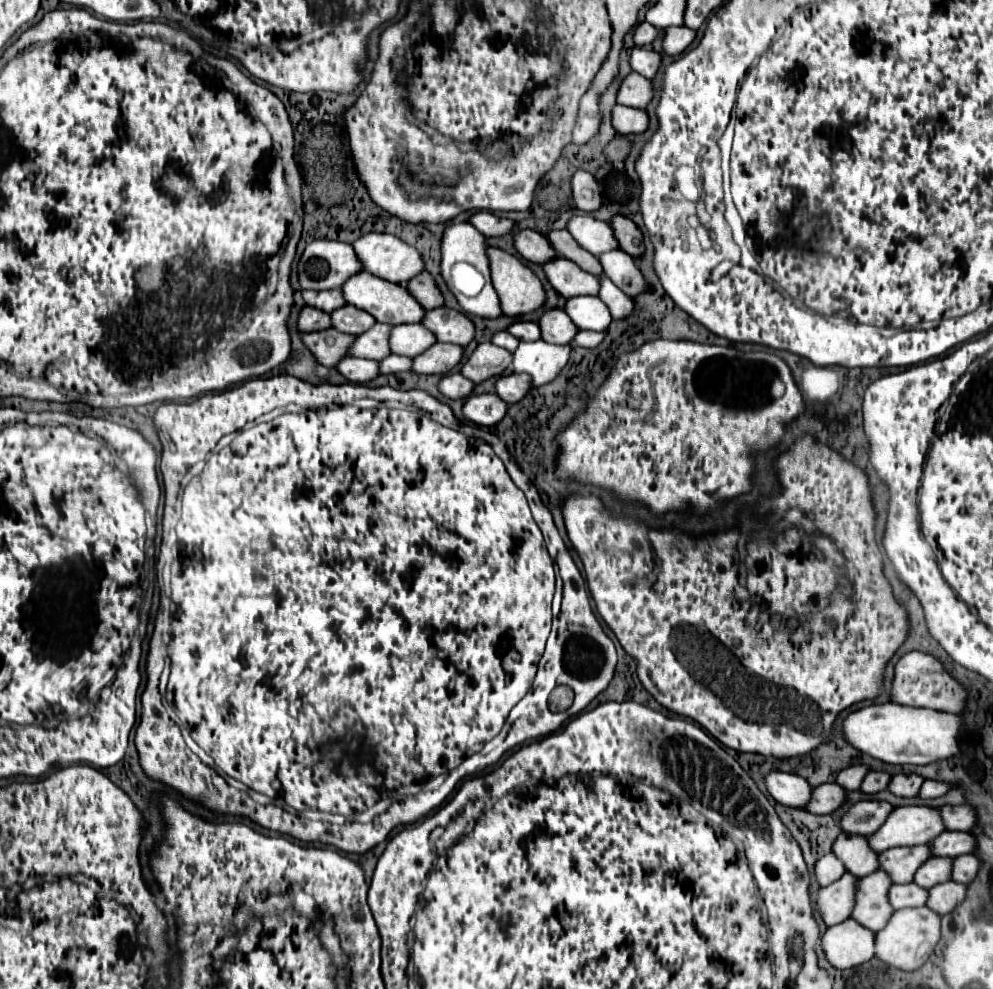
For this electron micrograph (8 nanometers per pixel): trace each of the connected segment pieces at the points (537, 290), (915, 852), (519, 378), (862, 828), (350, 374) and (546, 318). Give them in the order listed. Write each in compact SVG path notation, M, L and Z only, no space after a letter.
M488 249L492 283L498 291L504 315L526 315L538 311L546 303L546 291L536 273L518 257L502 251Z
M928 845L918 847L894 847L880 853L880 867L890 873L894 883L910 883L918 865L932 857Z
M510 373L498 379L496 383L496 393L506 401L506 403L514 403L514 401L522 401L522 397L526 397L526 391L530 391L530 377L520 375L520 373Z
M860 801L844 815L842 829L846 833L858 833L870 837L882 827L892 809L894 807L888 801Z
M344 357L336 367L348 381L352 383L368 383L376 379L378 373L378 361L370 359L358 359L358 357Z
M562 309L546 311L540 319L540 329L542 329L542 339L554 345L568 345L578 333L578 327L570 321L570 317Z

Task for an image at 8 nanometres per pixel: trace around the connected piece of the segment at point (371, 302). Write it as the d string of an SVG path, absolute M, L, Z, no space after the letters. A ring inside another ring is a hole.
M366 271L350 277L344 285L342 285L342 291L344 291L344 299L358 307L358 309L364 309L368 311L370 315L374 315L376 321L380 323L390 323L390 325L402 325L402 323L420 323L422 317L424 317L424 309L422 305L418 305L418 301L412 297L412 293L404 287L404 285L398 285L398 283L390 283L390 281L384 281L380 277L374 277Z

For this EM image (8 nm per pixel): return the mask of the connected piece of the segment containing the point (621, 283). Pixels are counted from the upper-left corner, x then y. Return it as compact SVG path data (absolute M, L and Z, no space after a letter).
M616 249L616 251L602 253L598 259L604 267L604 275L616 287L620 287L628 297L634 299L638 293L646 291L646 279L642 277L640 269L636 267L634 259L628 253Z

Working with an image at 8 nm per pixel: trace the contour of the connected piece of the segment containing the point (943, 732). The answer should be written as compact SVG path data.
M898 703L870 705L850 713L844 721L844 735L858 751L868 753L884 763L928 765L954 757L958 753L958 729L962 717L934 709L914 709Z

